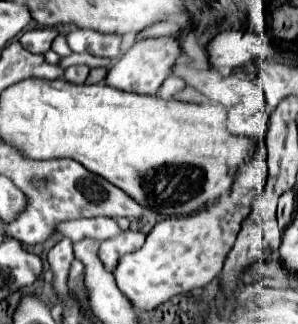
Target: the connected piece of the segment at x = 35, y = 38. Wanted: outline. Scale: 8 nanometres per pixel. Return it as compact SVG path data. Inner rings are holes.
M37 28L37 30L27 30L19 42L29 50L29 52L35 52L35 54L45 54L53 40L59 36L59 32L55 28Z

